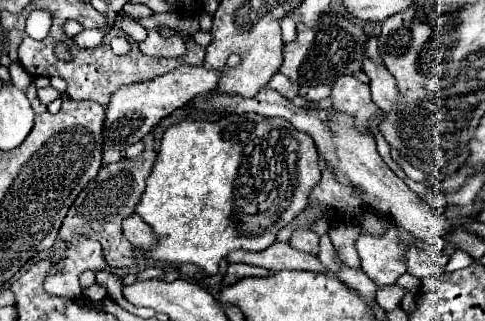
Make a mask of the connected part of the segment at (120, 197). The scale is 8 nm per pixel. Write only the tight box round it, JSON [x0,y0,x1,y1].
[59,132,155,268]

